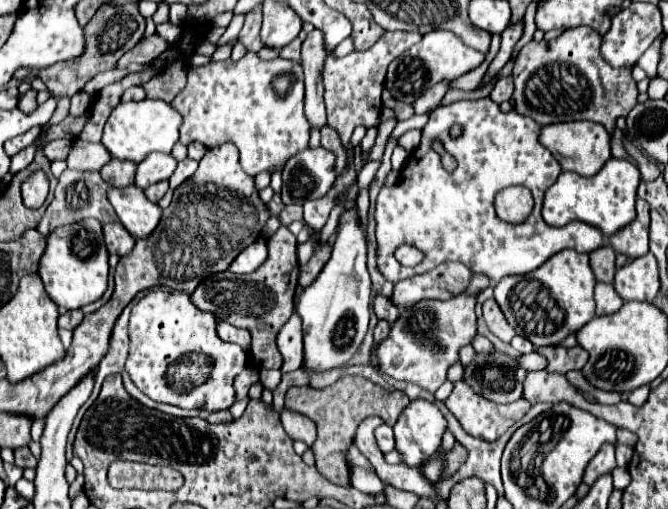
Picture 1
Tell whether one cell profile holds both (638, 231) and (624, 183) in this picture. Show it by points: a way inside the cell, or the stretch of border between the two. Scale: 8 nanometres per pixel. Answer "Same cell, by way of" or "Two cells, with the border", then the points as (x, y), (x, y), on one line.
Two cells, with the border (608, 241), (609, 238), (612, 238), (612, 235), (624, 230), (624, 227), (634, 222), (634, 219), (636, 219), (635, 202), (637, 198)

